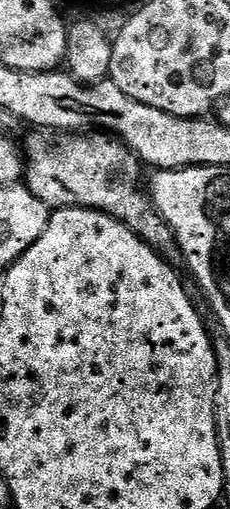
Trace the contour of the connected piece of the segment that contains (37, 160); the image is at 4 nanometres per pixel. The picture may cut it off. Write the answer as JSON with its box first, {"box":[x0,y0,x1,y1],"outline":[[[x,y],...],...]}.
{"box":[24,133,179,261],"outline":[[[42,133],[30,134],[34,135],[24,142],[24,185],[37,199],[45,199],[50,205],[57,204],[59,183],[73,206],[111,215],[117,223],[136,232],[163,259],[174,261],[179,258],[176,237],[154,208],[144,179],[142,183],[144,164],[121,139],[110,133],[62,133],[57,138]]]}

